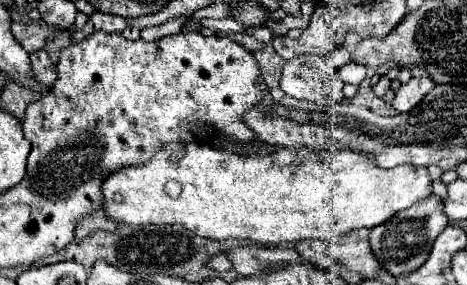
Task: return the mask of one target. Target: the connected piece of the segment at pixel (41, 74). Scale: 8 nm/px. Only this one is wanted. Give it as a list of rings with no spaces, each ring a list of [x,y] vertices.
[[[46,50],[32,52],[30,54],[30,60],[32,60],[32,72],[34,72],[34,76],[42,84],[52,86],[52,82],[56,82],[56,64],[50,60],[48,52]]]

